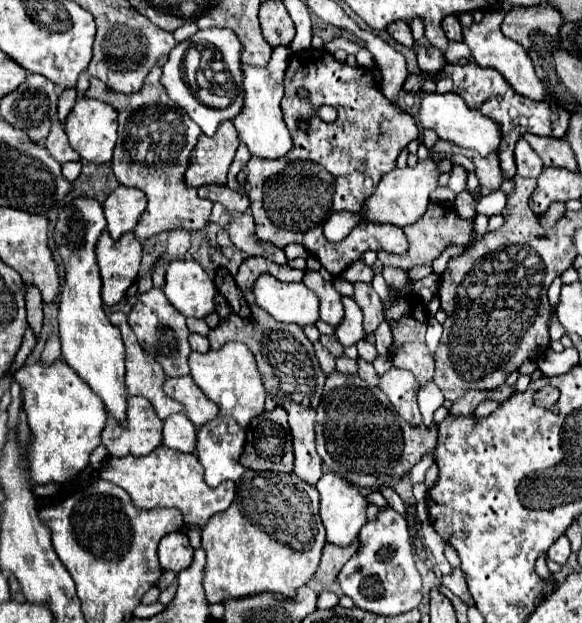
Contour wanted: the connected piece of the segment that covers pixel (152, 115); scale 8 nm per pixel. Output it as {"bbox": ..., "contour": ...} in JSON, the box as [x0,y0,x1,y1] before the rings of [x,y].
{"bbox":[85,69,213,239],"contour":[[[151,69],[141,91],[123,95],[109,91],[105,83],[92,77],[89,91],[85,93],[86,97],[101,99],[113,105],[119,115],[119,139],[111,165],[121,185],[141,189],[147,195],[147,209],[135,227],[135,235],[139,239],[147,239],[171,229],[203,229],[213,207],[211,201],[201,199],[197,189],[189,189],[183,181],[189,165],[189,155],[197,145],[197,137],[201,135],[199,125],[195,125],[191,117],[187,117],[187,113],[183,113],[183,109],[179,109],[179,105],[167,97],[159,79],[161,69]]]}

